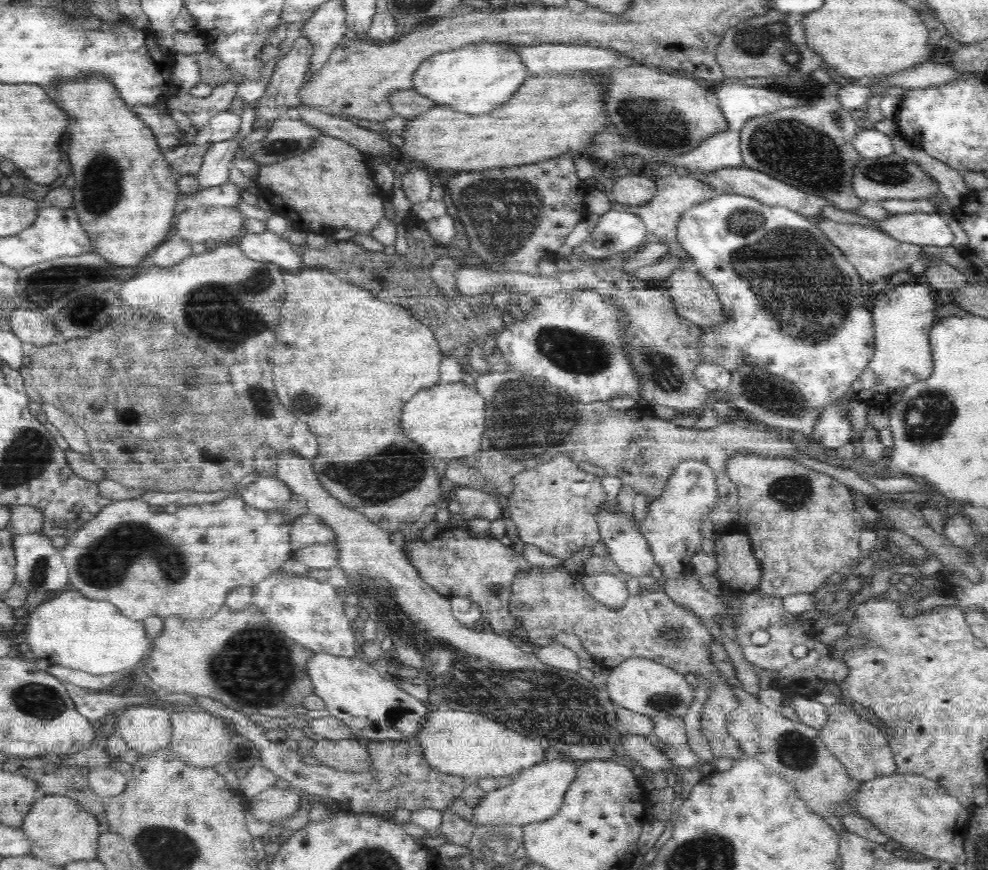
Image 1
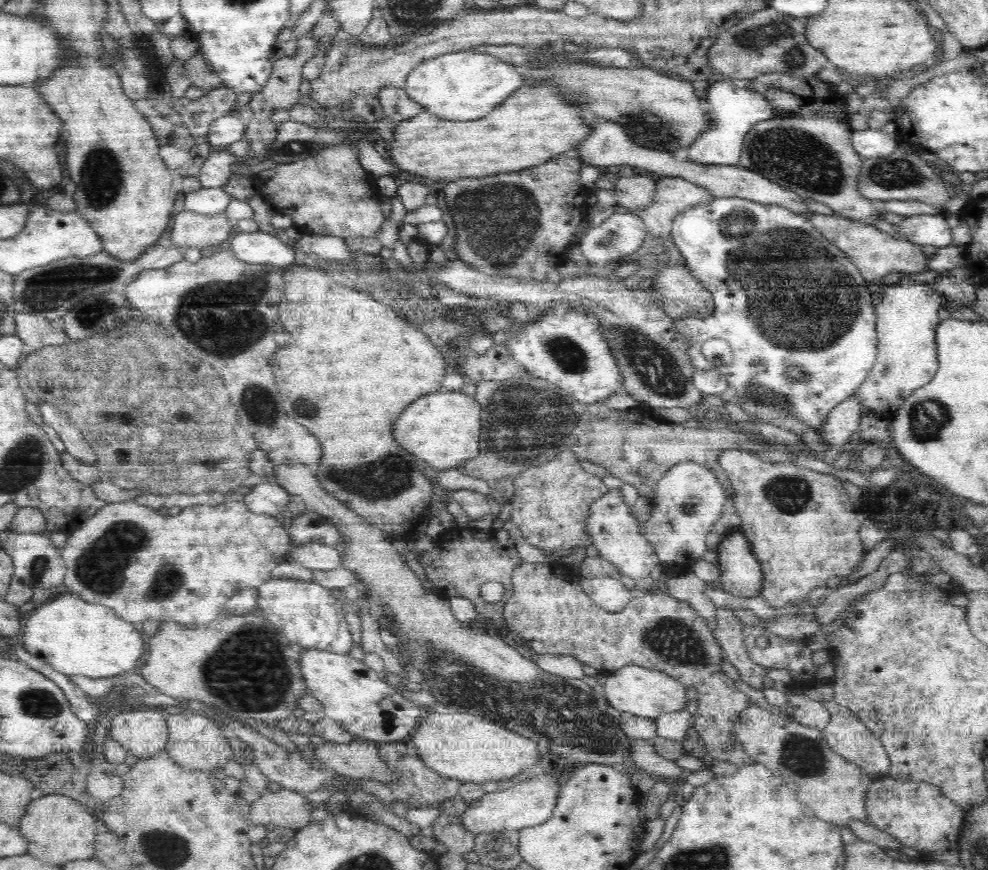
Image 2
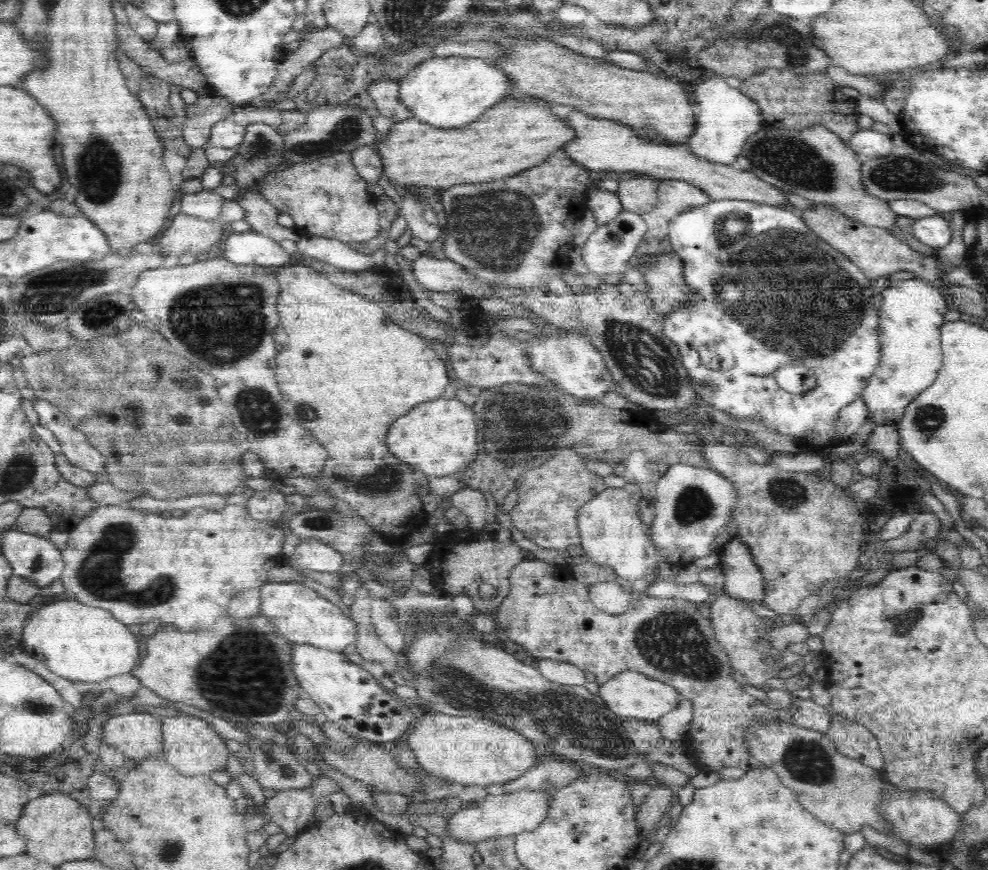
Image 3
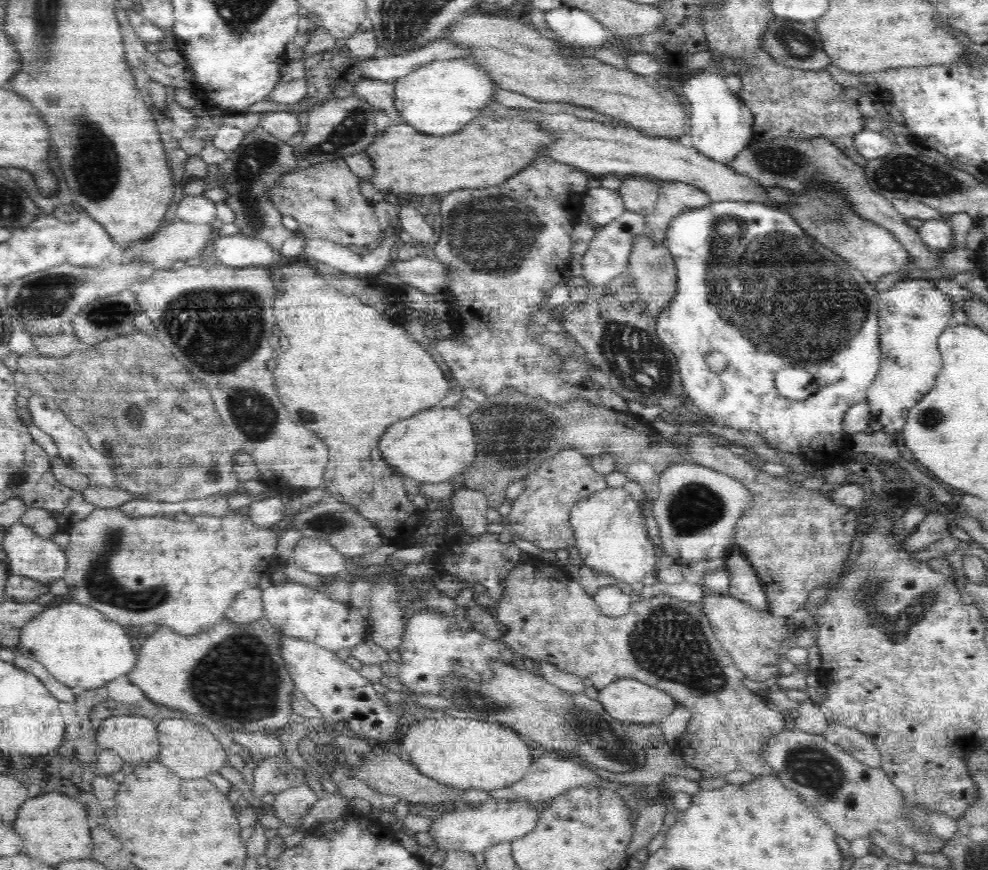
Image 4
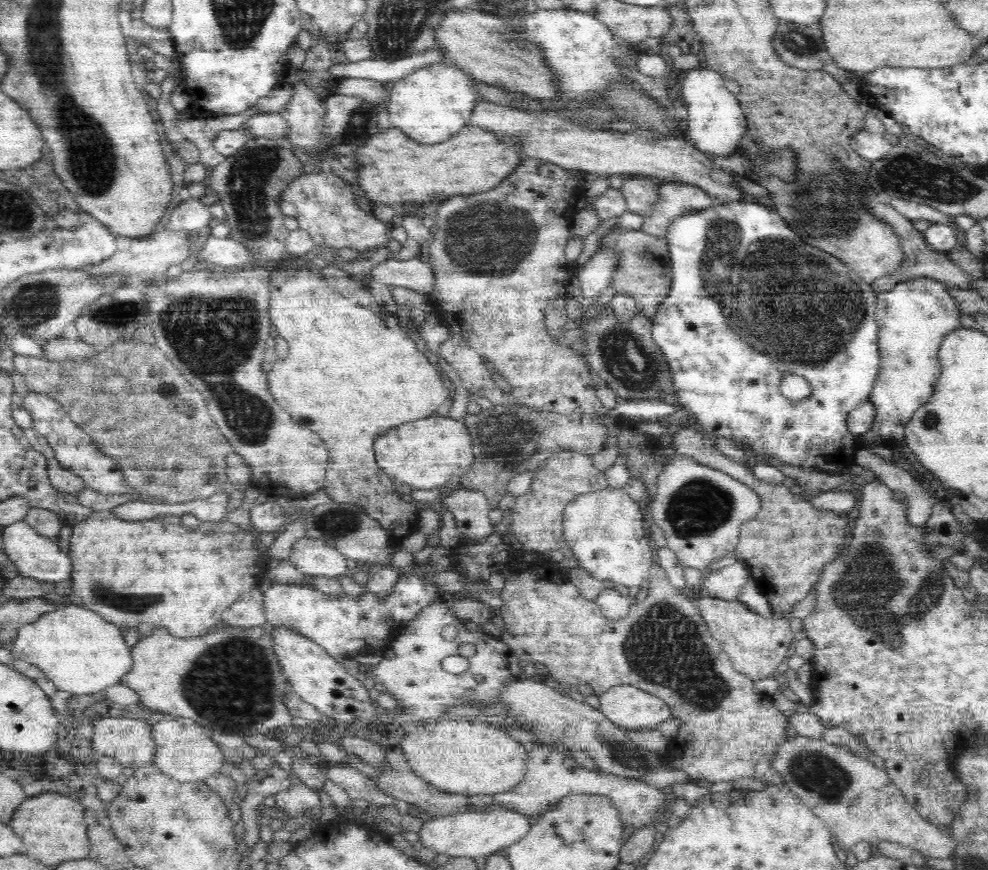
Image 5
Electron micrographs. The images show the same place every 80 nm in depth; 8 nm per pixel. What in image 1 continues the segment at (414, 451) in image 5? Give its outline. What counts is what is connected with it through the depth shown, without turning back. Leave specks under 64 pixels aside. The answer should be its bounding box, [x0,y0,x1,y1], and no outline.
[402,382,486,462]

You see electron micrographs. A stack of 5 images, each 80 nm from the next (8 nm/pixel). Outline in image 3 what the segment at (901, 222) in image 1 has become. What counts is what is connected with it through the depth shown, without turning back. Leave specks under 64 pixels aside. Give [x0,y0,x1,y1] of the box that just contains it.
[908,214,952,249]

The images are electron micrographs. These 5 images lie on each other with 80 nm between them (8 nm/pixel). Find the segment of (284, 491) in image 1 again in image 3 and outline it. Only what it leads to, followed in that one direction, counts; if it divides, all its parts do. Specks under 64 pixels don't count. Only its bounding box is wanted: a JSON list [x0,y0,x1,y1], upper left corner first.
[247,489,288,522]

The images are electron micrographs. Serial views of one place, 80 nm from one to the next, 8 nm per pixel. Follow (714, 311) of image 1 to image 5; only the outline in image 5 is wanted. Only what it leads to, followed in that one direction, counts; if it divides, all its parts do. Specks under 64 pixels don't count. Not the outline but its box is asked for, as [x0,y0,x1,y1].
[597,225,672,320]

